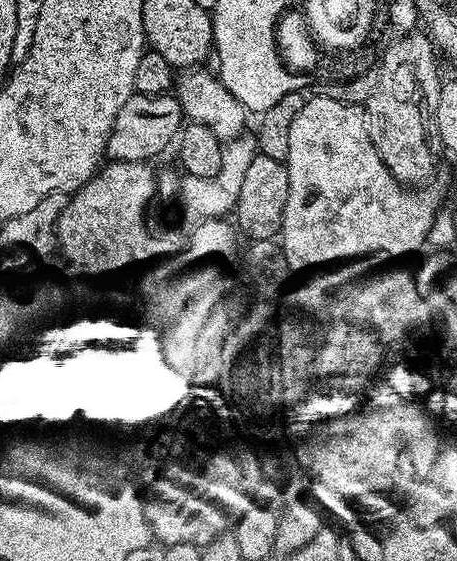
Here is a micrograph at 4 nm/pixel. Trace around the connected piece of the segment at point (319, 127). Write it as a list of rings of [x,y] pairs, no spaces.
[[[318,95],[308,96],[304,100],[301,111],[297,114],[297,119],[293,119],[293,127],[289,131],[289,155],[285,164],[289,175],[289,199],[285,203],[281,244],[288,270],[307,269],[303,271],[311,271],[316,267],[331,267],[336,263],[346,263],[352,259],[367,259],[375,255],[371,253],[388,253],[391,256],[388,258],[403,259],[406,253],[415,253],[419,248],[424,248],[427,245],[429,227],[433,227],[435,218],[441,212],[439,193],[435,189],[427,189],[428,187],[415,188],[399,184],[398,179],[385,167],[385,163],[381,163],[381,155],[377,155],[377,147],[373,147],[373,143],[369,139],[365,112],[360,106],[341,103],[337,99],[325,99]]]

